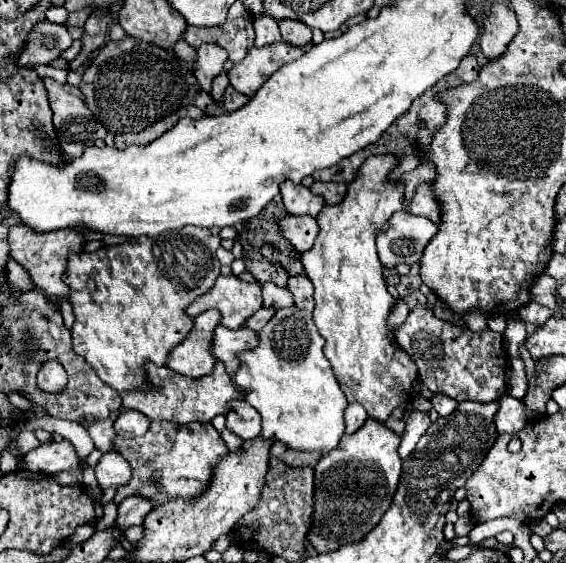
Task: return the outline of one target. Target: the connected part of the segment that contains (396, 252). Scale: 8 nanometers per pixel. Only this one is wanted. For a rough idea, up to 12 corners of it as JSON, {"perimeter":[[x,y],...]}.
{"perimeter":[[404,210],[376,238],[386,268],[420,262],[438,226]]}

